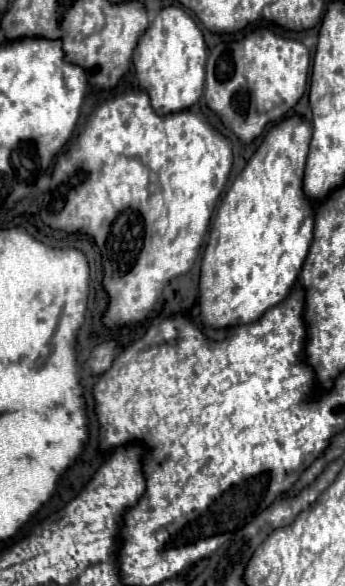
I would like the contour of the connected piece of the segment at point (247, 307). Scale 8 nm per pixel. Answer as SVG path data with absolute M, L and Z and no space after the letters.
M286 118L276 124L262 140L256 154L250 158L246 168L234 180L232 188L226 192L216 220L210 230L210 240L204 248L200 264L200 318L208 328L234 328L238 324L250 324L260 320L262 314L280 304L290 288L294 288L300 274L302 262L308 254L312 242L314 208L302 192L302 178L308 154L312 126L300 118Z

